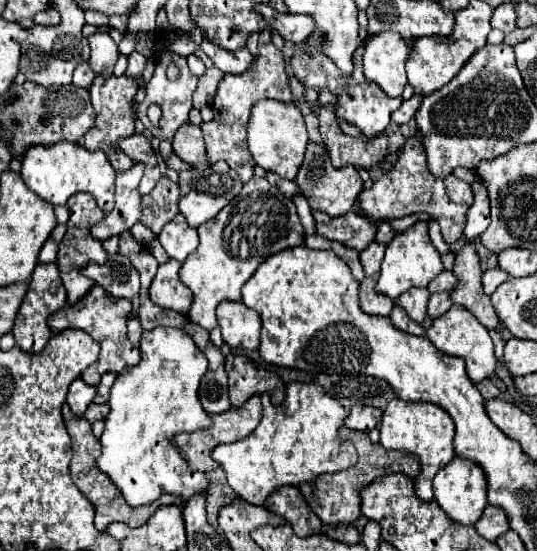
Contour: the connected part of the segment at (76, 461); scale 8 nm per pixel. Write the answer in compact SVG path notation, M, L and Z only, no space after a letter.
M67 403L63 405L63 419L67 419L65 427L67 427L67 431L71 435L71 441L73 441L73 459L71 459L71 467L69 467L71 469L71 477L73 477L73 483L79 487L79 491L85 497L89 497L89 501L95 505L95 527L99 531L105 531L113 521L123 521L129 527L141 527L143 523L147 523L147 519L155 513L155 509L161 503L173 503L173 505L181 505L181 507L185 505L185 501L181 501L177 495L163 495L157 501L153 501L149 505L143 505L143 507L127 505L123 495L115 487L115 483L111 483L111 479L97 467L97 457L101 455L101 445L99 445L99 439L91 431L91 423L85 417L71 415Z

